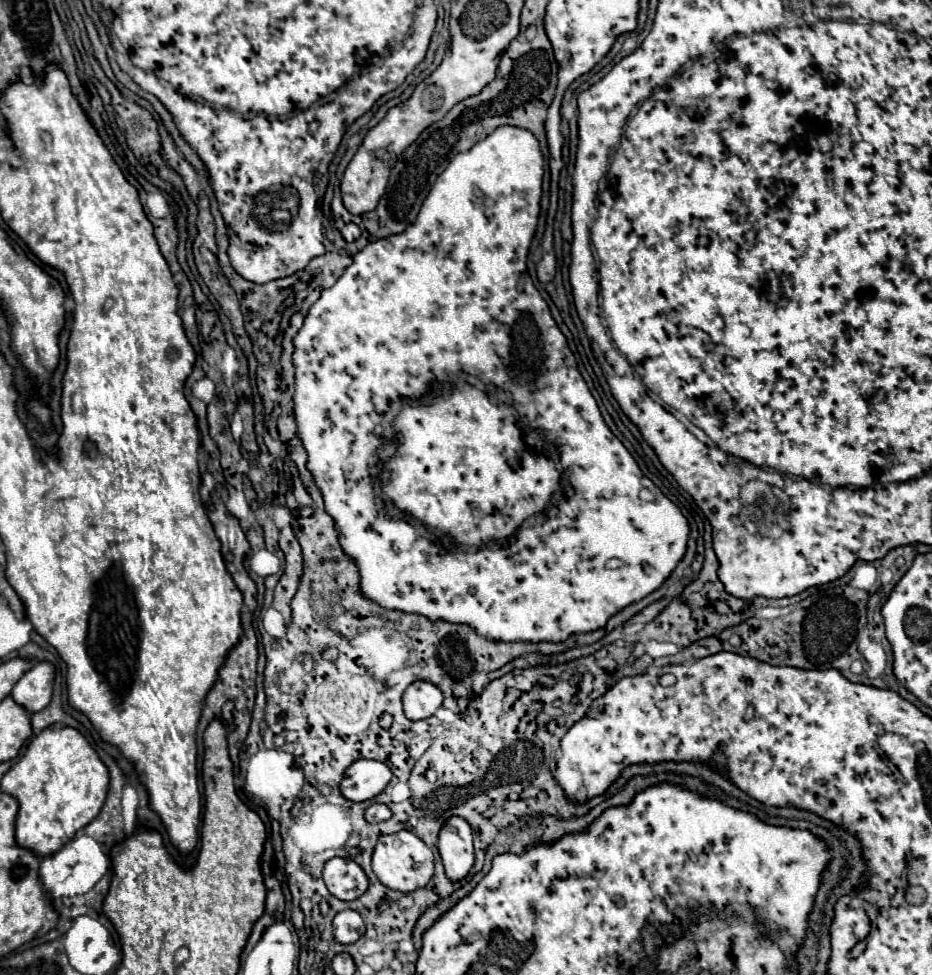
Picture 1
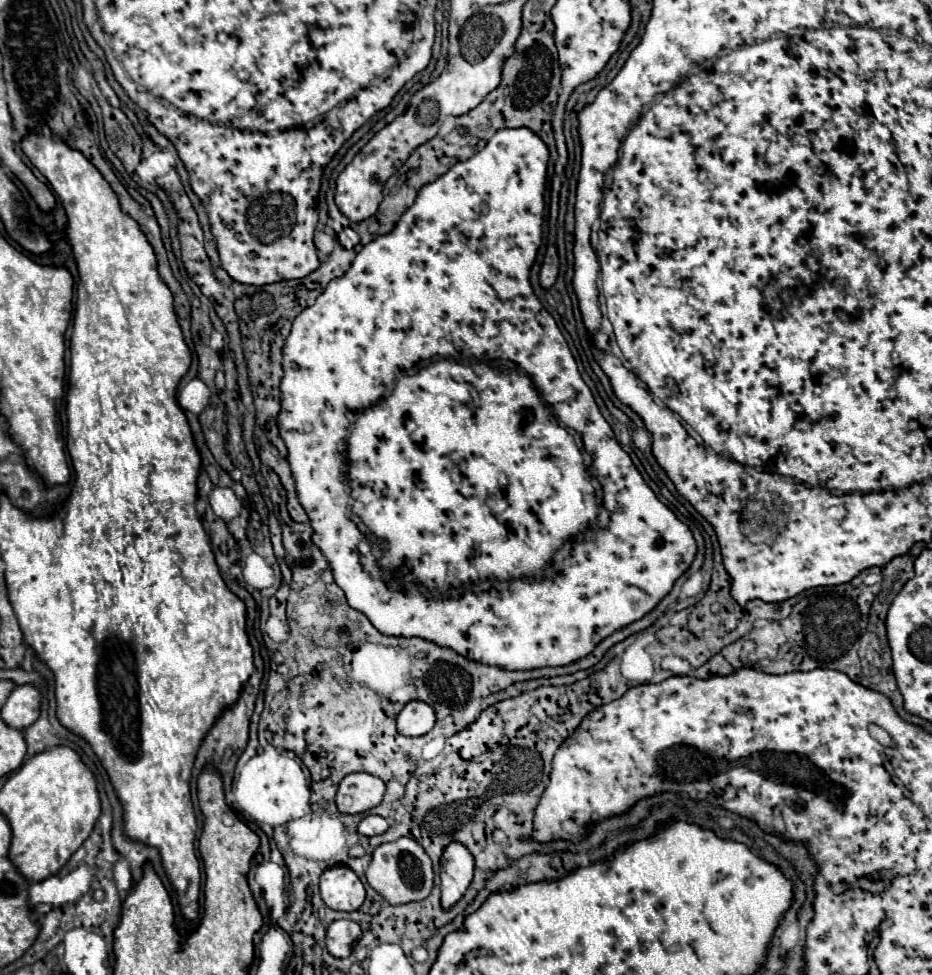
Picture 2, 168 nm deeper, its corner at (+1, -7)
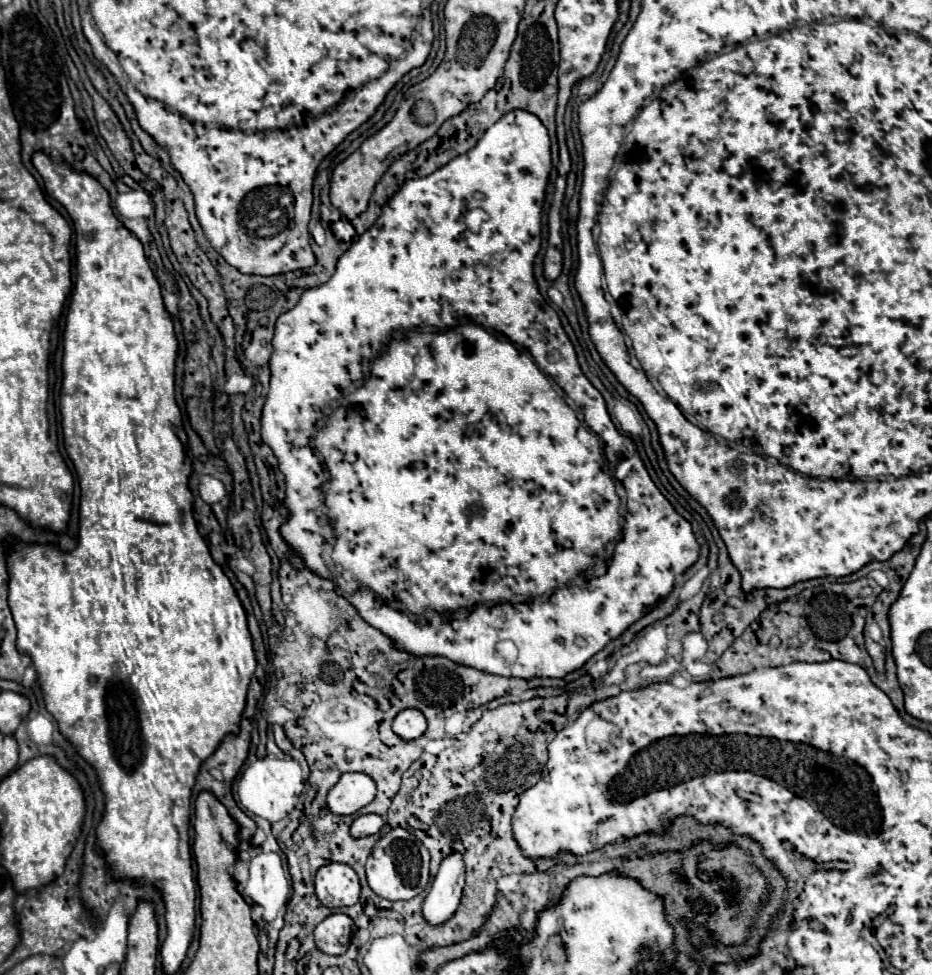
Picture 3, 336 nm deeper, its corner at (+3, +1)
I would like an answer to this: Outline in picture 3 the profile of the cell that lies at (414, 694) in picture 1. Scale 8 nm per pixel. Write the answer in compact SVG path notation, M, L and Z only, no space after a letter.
M402 710L392 722L392 730L406 742L416 740L426 732L426 718L418 710Z

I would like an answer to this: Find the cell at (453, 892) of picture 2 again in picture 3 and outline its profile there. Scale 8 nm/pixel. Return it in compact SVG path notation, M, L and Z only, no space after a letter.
M450 854L442 860L440 870L432 882L432 888L422 904L422 916L430 926L442 926L448 922L462 896L464 888L464 860L460 854Z

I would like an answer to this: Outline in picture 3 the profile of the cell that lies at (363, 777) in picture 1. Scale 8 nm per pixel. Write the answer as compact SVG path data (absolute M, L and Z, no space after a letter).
M348 772L342 774L336 786L330 788L326 804L330 812L346 816L362 810L366 804L374 800L374 796L376 796L376 784L370 776L360 772Z

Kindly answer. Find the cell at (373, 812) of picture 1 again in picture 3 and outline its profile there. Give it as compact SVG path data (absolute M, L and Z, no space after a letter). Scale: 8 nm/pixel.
M364 814L360 818L356 818L350 826L350 834L352 838L364 838L364 836L372 836L382 828L384 820L376 814Z

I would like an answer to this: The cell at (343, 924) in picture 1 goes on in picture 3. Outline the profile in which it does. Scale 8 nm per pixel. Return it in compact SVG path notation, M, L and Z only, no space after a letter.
M340 912L324 918L314 930L316 946L324 954L332 954L332 956L344 954L350 946L352 926L354 926L354 922L346 914L340 914Z

